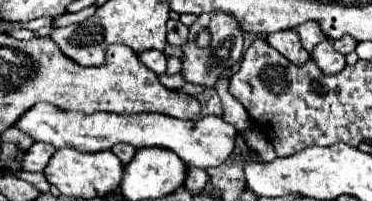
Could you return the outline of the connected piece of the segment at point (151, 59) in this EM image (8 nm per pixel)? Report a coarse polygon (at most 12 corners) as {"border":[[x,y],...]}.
{"border":[[156,49],[140,53],[140,61],[154,73],[166,71],[166,55]]}

